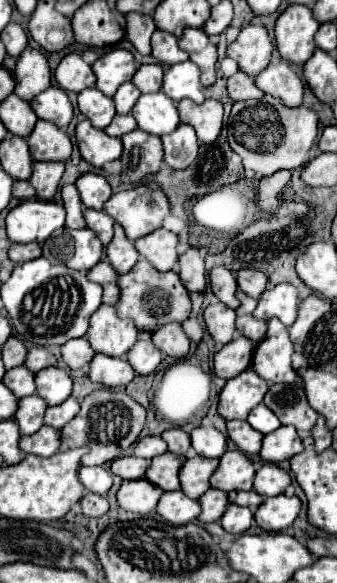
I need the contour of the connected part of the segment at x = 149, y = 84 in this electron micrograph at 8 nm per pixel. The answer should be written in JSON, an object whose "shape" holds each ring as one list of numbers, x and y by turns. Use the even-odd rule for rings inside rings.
{"shape":[[143,64,133,76,133,84,139,88,141,94,159,92,163,84,163,66,161,64]]}

